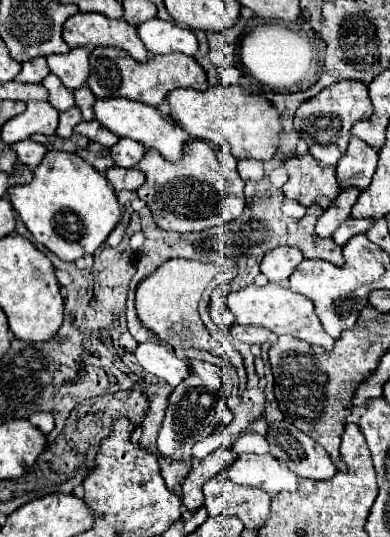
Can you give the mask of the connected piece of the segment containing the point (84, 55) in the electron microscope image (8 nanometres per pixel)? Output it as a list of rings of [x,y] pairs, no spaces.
[[[74,48],[68,54],[52,54],[48,56],[48,66],[50,72],[56,74],[62,84],[70,90],[76,90],[88,82],[88,48]]]

